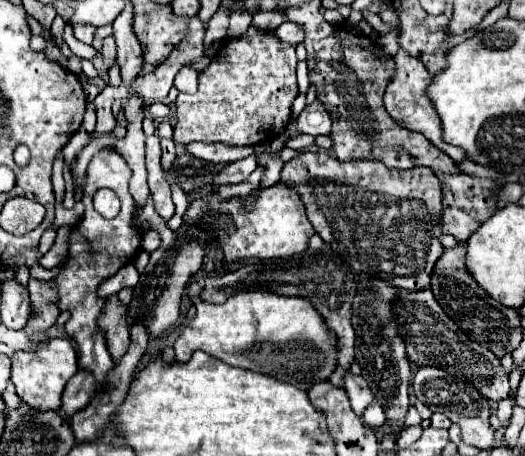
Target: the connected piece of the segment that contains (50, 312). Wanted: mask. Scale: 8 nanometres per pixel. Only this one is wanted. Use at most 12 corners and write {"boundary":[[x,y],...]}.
{"boundary":[[30,277],[24,331],[50,329],[60,315],[58,287]]}

